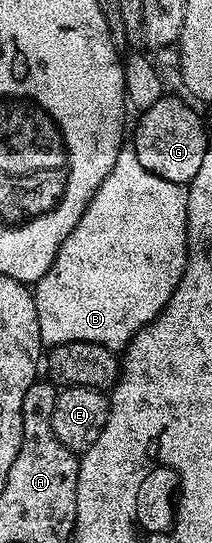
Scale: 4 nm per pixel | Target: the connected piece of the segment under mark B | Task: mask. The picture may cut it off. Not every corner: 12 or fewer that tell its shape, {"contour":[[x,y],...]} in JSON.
{"contour":[[122,147],[32,289],[42,345],[128,348],[185,273],[186,185]]}

